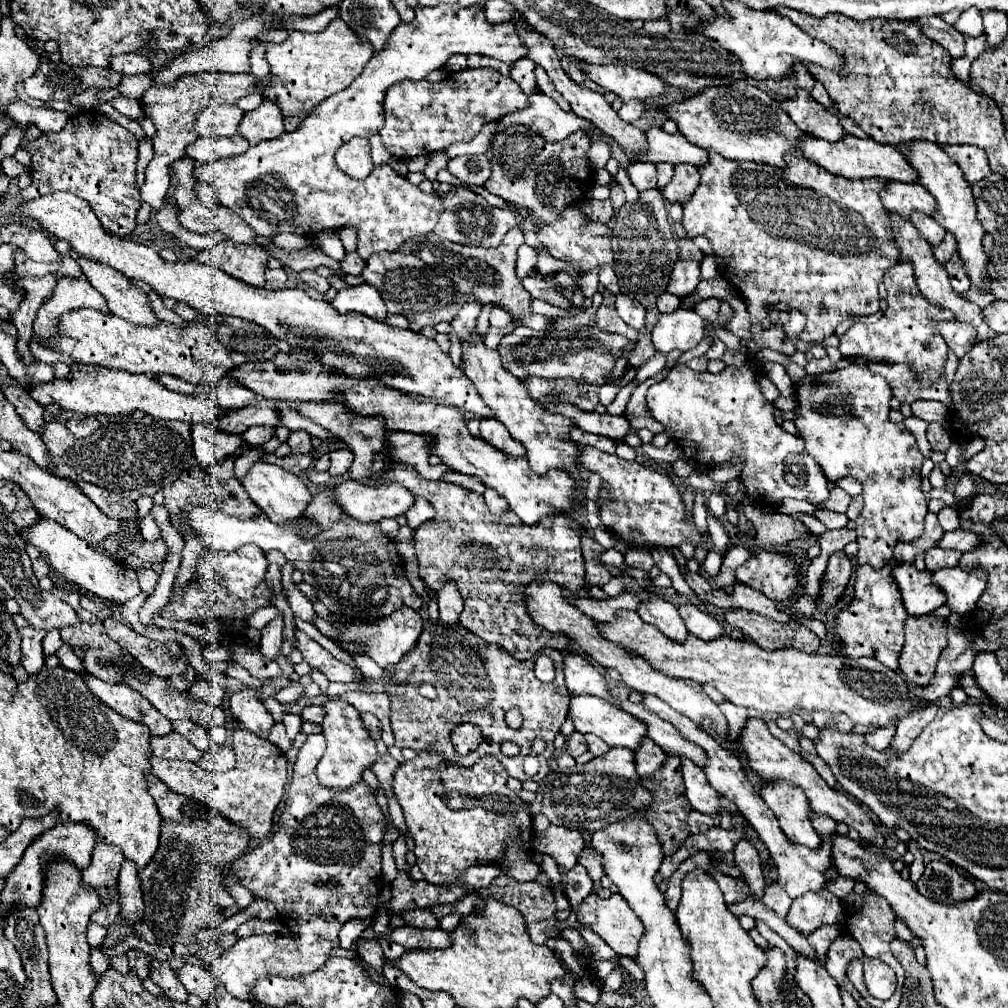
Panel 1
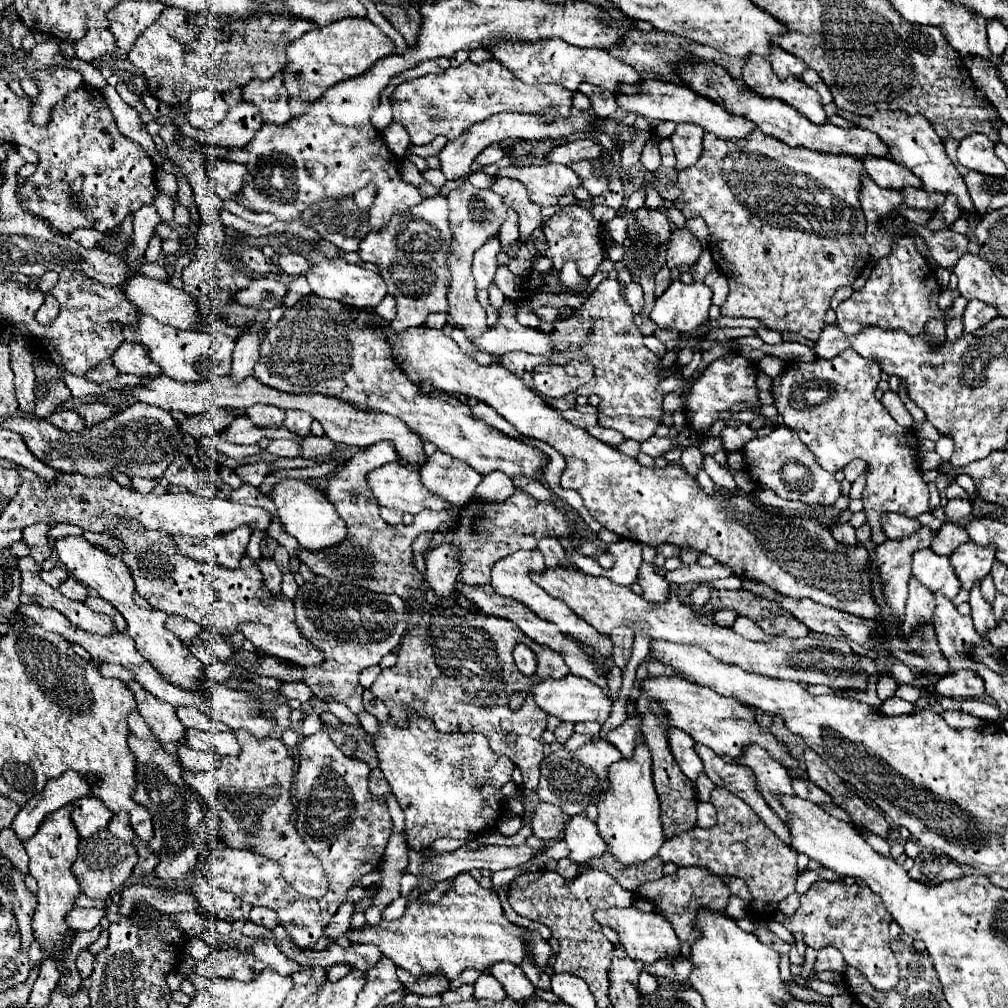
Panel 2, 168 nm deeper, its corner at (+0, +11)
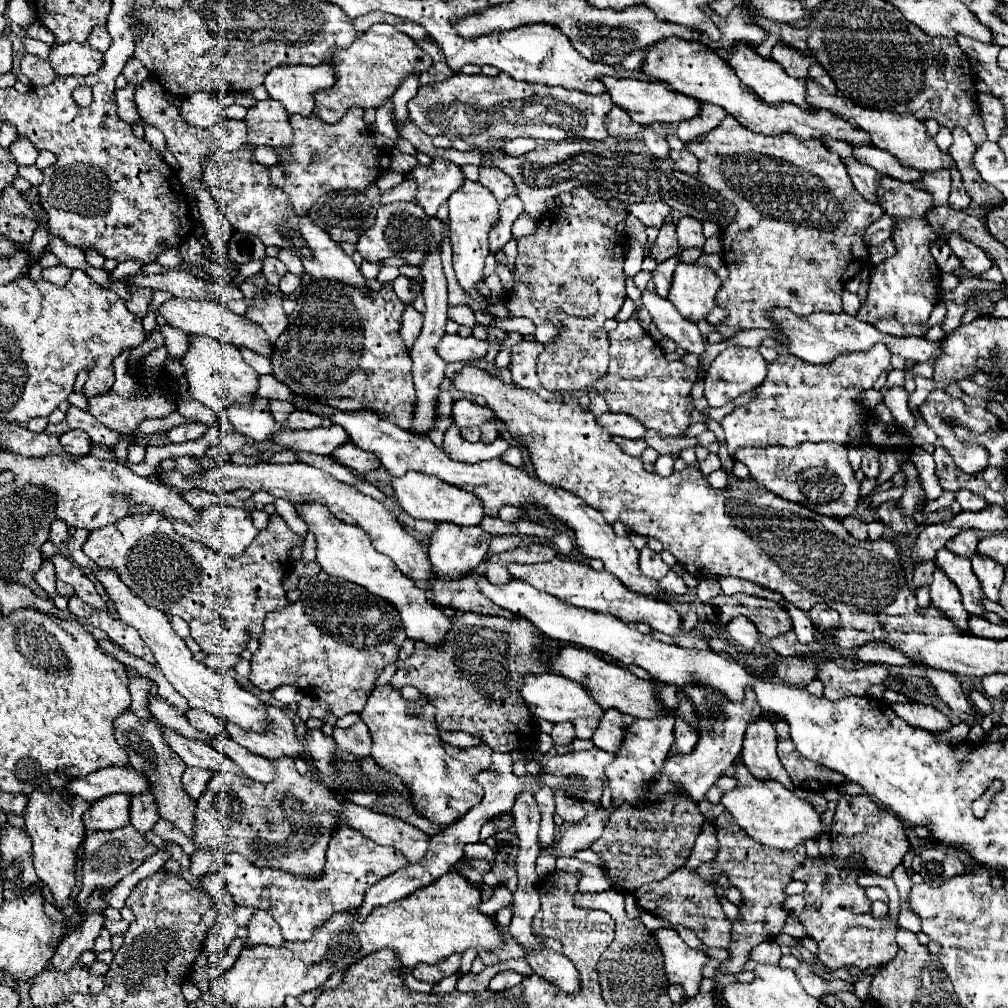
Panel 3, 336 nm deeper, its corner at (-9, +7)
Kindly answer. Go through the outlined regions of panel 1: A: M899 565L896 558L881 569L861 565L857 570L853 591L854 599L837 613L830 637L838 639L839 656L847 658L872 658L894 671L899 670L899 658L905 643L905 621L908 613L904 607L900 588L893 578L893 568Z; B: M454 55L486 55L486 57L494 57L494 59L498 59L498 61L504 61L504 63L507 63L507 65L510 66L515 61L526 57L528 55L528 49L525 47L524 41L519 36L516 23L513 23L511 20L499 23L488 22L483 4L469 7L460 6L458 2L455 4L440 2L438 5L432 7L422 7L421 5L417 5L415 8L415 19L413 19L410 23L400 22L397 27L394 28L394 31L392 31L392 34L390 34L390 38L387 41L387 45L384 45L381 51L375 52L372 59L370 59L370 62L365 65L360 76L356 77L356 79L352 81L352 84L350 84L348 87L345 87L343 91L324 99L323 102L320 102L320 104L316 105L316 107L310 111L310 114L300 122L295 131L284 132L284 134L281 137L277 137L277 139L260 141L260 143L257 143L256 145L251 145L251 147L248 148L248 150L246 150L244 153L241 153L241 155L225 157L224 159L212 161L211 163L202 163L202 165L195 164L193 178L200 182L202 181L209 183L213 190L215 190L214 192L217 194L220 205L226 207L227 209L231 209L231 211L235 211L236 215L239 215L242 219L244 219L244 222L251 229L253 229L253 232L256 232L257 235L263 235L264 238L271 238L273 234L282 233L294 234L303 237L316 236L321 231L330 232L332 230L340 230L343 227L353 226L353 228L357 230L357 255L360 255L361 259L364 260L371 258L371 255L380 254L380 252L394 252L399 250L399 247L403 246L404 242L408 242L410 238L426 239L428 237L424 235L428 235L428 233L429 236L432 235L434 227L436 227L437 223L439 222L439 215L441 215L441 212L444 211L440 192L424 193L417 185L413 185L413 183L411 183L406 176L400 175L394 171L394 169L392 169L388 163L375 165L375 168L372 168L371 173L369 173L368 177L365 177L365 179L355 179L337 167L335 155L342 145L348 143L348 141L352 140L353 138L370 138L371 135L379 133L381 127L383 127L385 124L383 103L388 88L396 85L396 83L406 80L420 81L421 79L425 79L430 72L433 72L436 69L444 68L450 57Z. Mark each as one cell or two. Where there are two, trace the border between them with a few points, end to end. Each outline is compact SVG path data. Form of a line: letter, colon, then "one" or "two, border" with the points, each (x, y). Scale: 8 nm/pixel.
A: one
B: one

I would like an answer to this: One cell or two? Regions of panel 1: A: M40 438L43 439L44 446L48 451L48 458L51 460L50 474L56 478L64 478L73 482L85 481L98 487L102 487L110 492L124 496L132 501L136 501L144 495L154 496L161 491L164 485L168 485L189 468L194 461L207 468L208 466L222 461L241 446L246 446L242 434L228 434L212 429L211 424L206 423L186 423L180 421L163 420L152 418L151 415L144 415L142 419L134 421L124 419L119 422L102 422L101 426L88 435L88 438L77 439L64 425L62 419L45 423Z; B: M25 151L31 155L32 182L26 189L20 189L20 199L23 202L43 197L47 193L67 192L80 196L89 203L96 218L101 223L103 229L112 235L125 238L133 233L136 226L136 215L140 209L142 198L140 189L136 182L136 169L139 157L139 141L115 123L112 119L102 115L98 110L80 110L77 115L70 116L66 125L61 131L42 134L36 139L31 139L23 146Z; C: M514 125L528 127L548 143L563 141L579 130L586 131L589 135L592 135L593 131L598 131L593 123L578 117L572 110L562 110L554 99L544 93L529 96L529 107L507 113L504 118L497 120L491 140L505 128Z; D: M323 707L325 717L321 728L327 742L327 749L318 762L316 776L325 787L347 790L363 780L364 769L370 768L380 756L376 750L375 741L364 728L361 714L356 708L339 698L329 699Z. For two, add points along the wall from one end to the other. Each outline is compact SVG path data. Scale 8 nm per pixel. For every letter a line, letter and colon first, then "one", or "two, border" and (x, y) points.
A: two, border (191, 424), (190, 433), (194, 460)
B: one
C: one
D: one

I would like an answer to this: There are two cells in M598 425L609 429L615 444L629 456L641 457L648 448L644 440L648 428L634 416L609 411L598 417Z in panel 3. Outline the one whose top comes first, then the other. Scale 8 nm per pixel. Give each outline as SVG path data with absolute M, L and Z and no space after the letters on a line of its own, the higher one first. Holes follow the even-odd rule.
M611 411L598 417L598 425L609 429L612 436L632 440L644 439L648 432L648 428L636 417Z
M613 436L613 441L617 444L618 448L621 448L621 451L633 457L641 457L643 451L648 448L647 442L644 439L632 440Z

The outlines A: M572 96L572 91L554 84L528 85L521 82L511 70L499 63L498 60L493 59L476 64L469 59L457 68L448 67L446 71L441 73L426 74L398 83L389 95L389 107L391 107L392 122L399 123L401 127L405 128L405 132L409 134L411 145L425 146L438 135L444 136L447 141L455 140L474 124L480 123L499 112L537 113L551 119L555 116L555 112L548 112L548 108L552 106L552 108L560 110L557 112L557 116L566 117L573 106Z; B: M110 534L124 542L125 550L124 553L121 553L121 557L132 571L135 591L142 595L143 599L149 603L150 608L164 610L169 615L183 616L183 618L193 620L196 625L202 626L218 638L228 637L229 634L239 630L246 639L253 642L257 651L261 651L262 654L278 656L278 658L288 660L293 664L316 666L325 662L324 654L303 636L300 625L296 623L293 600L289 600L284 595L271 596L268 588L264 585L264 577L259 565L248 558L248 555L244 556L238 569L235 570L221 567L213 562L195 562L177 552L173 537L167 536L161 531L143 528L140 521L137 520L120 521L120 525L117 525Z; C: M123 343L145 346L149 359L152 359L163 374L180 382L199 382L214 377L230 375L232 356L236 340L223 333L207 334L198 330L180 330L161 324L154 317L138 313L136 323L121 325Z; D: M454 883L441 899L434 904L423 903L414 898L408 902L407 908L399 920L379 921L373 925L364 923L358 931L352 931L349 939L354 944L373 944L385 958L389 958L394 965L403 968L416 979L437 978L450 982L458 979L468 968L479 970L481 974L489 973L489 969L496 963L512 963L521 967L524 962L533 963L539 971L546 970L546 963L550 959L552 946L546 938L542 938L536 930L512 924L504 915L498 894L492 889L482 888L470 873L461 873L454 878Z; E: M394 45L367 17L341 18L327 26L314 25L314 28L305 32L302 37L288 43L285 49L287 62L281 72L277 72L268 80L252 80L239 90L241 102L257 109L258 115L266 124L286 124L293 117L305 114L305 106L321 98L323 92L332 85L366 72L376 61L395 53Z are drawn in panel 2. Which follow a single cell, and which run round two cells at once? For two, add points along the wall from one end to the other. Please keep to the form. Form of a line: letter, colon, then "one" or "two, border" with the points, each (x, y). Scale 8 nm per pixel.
A: one
B: one
C: one
D: one
E: two, border (281, 72), (282, 82), (288, 94), (288, 109), (293, 116)

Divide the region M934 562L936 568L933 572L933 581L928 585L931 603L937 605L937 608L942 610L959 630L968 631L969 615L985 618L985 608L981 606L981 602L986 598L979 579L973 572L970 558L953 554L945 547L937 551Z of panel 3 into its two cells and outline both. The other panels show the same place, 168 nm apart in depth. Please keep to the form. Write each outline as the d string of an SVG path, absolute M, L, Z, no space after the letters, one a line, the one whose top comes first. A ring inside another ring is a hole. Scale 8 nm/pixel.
M947 548L937 551L934 558L936 567L945 572L945 575L954 582L962 596L963 606L967 613L980 618L985 618L985 608L981 606L985 593L974 574L970 558L953 554Z
M936 567L933 572L933 581L928 585L931 603L937 605L945 615L954 622L959 630L968 631L969 613L966 612L962 596L954 582L945 575L945 572Z

